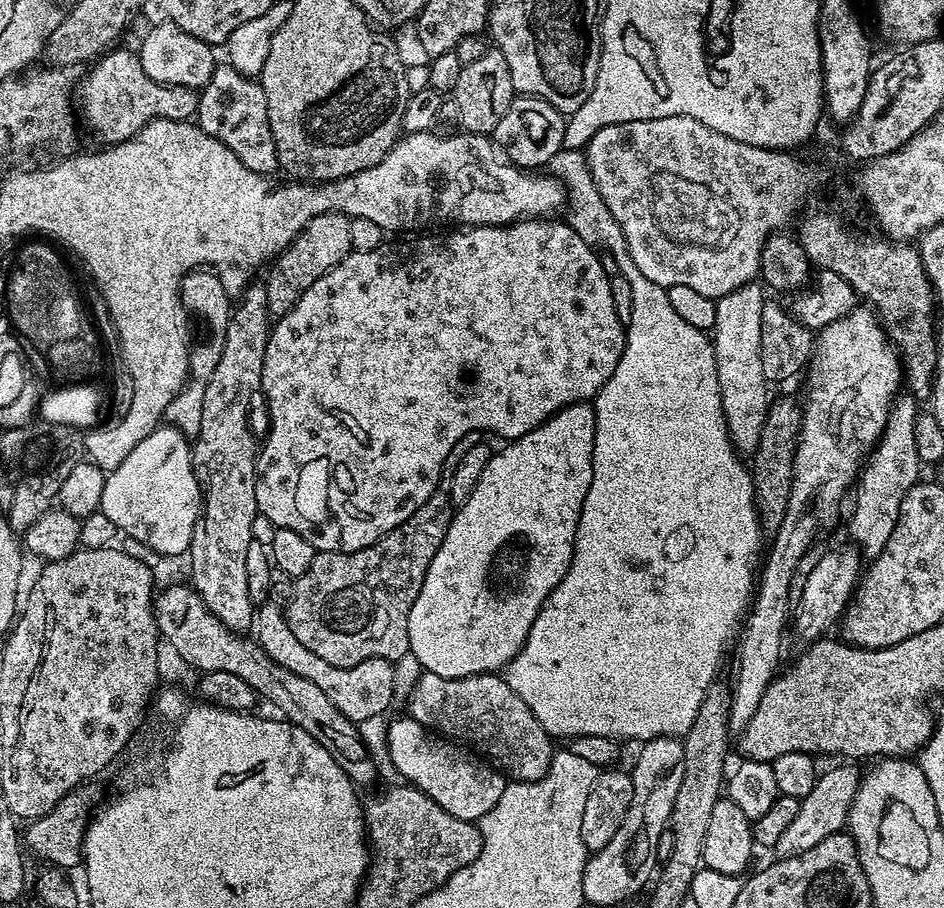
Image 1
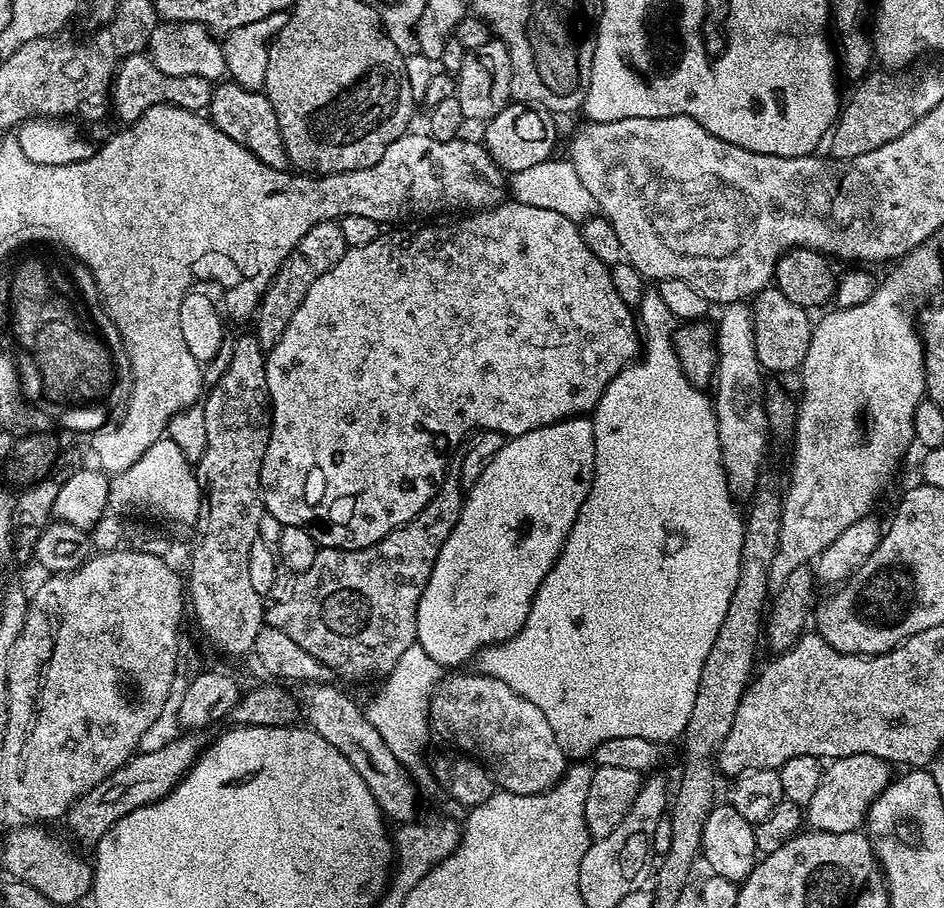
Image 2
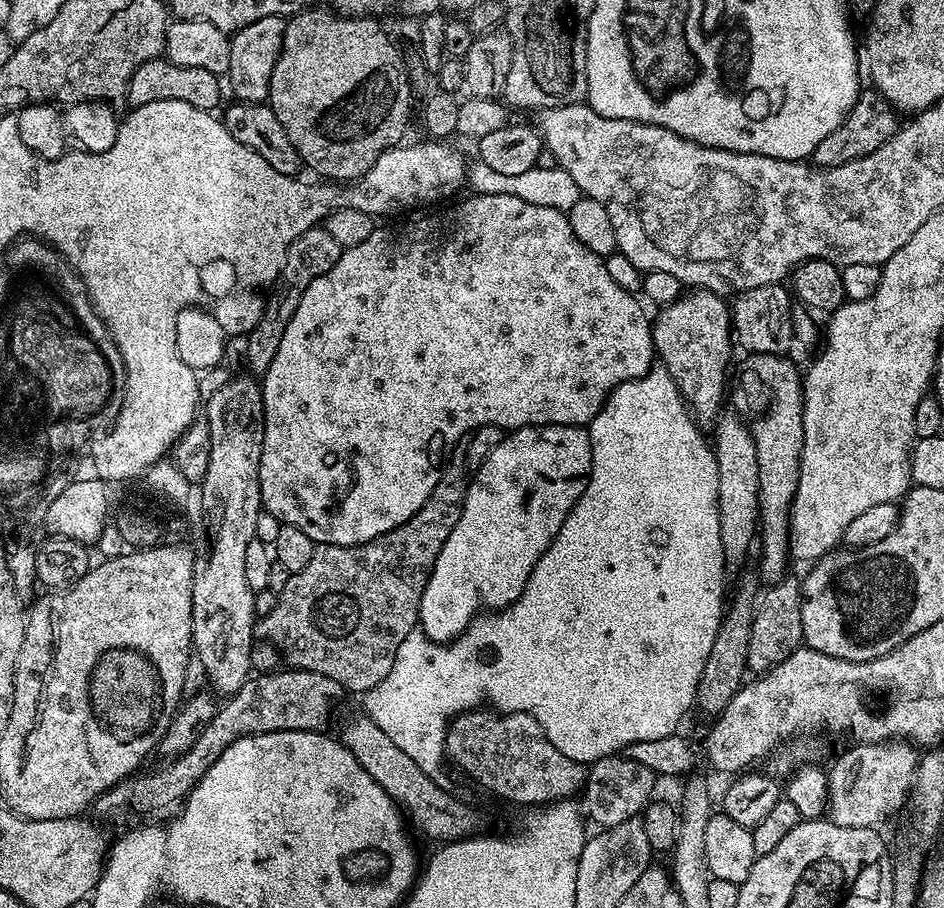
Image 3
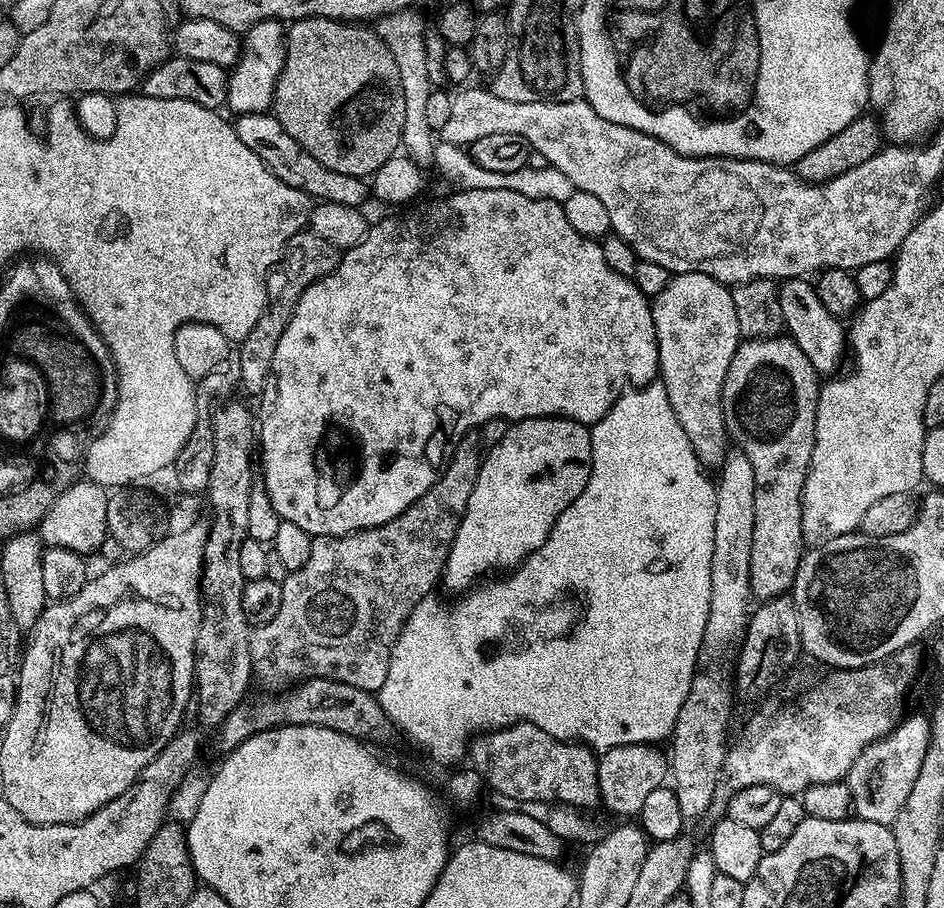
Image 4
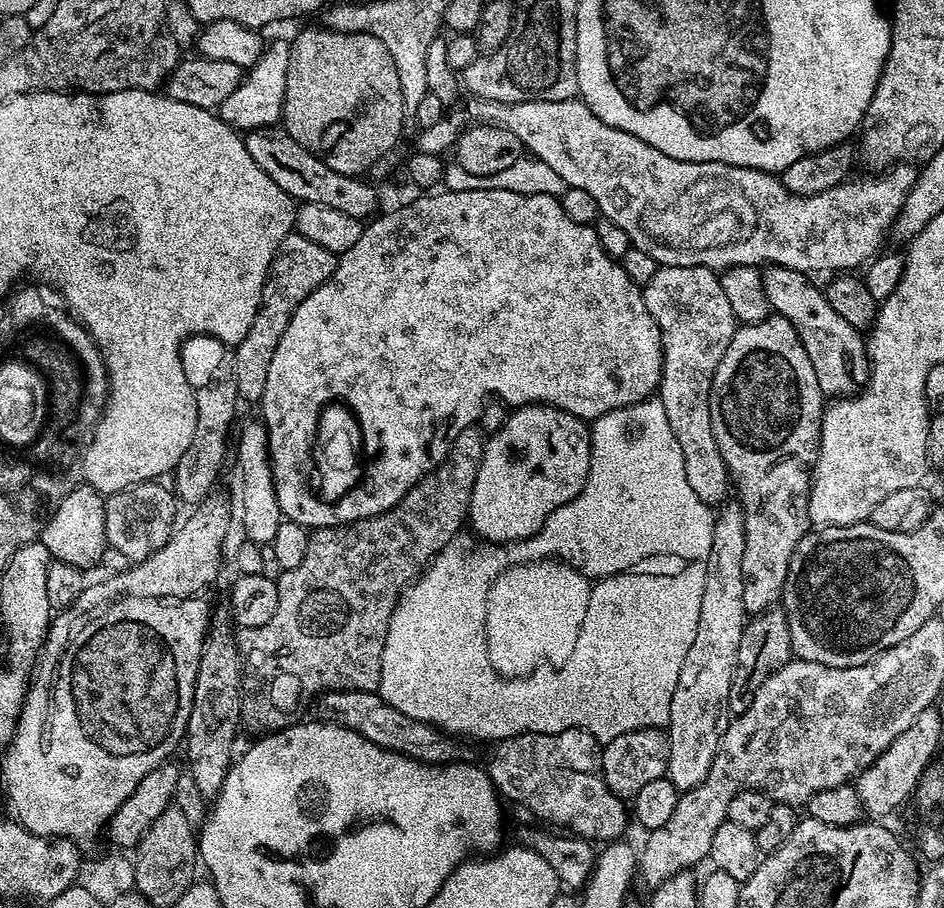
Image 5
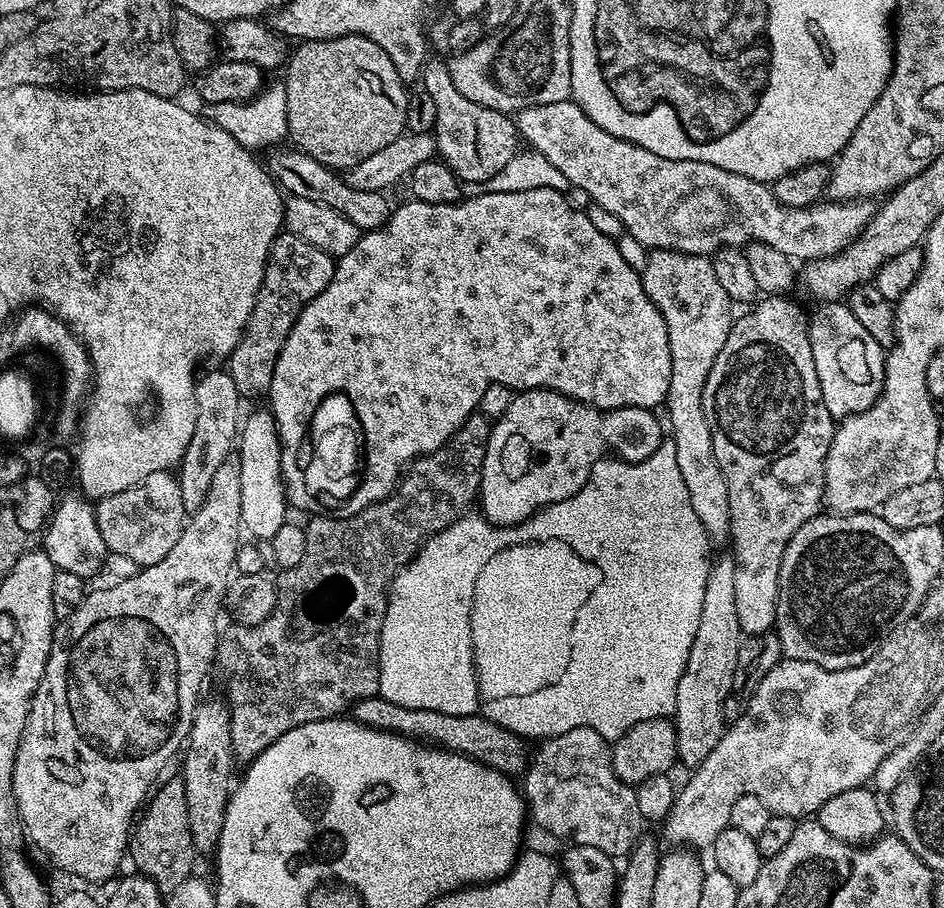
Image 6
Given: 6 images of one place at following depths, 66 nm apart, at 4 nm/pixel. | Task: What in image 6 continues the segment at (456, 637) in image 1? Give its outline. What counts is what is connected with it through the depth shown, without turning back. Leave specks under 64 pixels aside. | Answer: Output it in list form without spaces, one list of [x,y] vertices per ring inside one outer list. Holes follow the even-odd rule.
[[[549,388],[517,391],[508,409],[492,424],[480,479],[479,511],[492,524],[523,524],[541,508],[578,494],[585,482],[592,479],[594,465],[609,453],[613,457],[629,460],[632,464],[650,458],[650,454],[654,454],[662,442],[662,424],[656,421],[656,415],[655,411],[646,408],[601,410],[591,404],[583,404],[580,400],[571,400]]]

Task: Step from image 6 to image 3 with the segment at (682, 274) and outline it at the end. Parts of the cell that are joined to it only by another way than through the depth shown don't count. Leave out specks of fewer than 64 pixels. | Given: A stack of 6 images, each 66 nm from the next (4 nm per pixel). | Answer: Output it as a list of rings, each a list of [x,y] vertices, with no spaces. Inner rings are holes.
[[[688,290],[672,304],[663,305],[661,312],[652,326],[655,355],[674,378],[696,423],[715,425],[722,415],[724,387],[730,384],[728,363],[732,360],[734,329],[729,301],[716,292]]]

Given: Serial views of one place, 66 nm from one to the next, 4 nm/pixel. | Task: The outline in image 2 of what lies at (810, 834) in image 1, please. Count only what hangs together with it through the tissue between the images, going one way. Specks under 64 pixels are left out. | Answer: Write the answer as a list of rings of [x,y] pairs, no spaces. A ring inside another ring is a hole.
[[[850,754],[846,758],[831,761],[821,771],[818,790],[814,790],[814,798],[810,798],[806,805],[807,827],[814,832],[834,834],[857,831],[865,823],[870,806],[878,794],[886,790],[893,776],[888,761],[874,758],[874,754]]]

